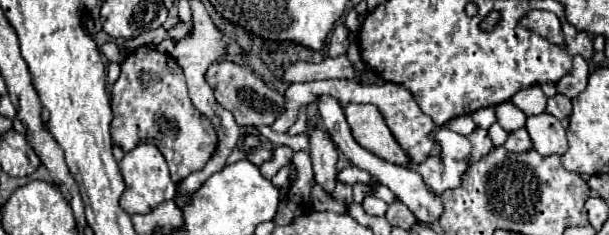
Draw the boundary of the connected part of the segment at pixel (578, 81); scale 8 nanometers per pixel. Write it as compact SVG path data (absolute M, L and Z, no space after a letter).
M581 55L573 57L573 71L557 83L557 91L569 99L575 99L585 87L587 87L587 77L589 77L589 67Z

